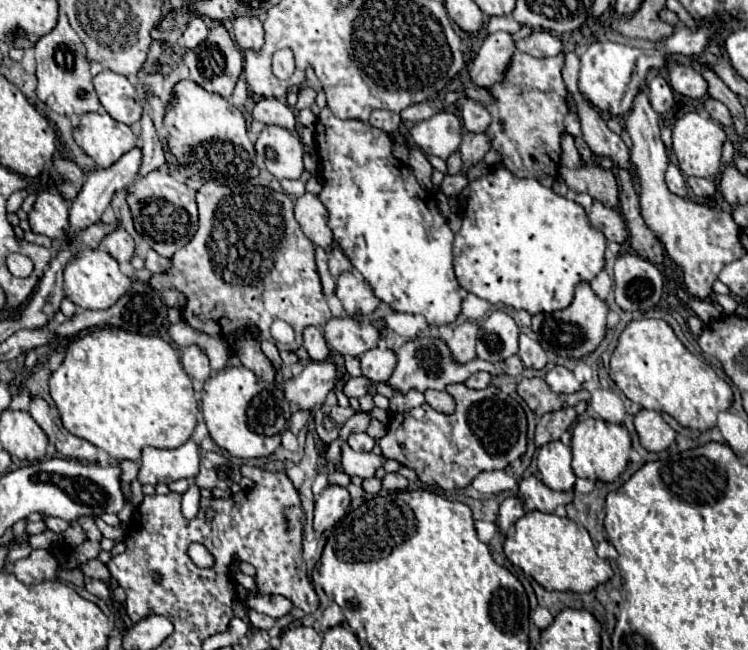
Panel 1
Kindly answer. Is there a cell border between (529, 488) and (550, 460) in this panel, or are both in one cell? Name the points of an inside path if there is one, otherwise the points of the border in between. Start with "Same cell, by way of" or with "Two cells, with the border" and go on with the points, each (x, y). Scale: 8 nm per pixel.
Two cells, with the border (538, 475), (538, 477), (541, 478), (542, 483), (544, 483), (546, 487), (549, 487), (554, 491), (564, 492), (573, 490)

